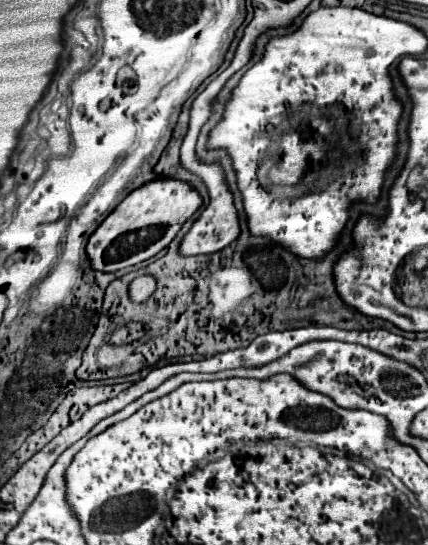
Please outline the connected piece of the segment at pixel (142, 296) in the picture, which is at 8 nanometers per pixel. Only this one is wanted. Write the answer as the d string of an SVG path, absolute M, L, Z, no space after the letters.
M144 275L144 277L138 277L138 279L132 281L132 285L130 285L130 297L132 297L132 301L140 303L140 301L146 301L152 295L154 289L156 289L154 277Z

